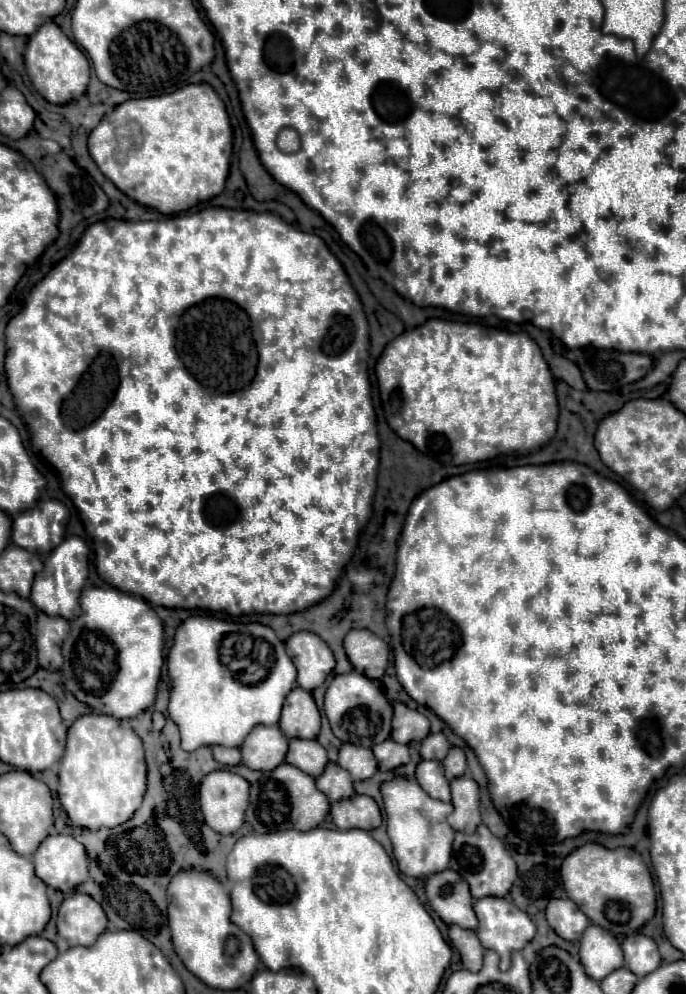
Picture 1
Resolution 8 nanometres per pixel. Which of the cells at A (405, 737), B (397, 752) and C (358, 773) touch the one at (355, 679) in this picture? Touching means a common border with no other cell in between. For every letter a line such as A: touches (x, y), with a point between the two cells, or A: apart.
A: touches (391, 719)
B: touches (380, 742)
C: touches (357, 745)

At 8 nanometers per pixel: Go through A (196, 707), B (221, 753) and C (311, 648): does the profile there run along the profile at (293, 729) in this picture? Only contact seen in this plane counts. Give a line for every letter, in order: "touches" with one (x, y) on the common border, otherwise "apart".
A: touches (283, 703)
B: apart
C: touches (302, 688)

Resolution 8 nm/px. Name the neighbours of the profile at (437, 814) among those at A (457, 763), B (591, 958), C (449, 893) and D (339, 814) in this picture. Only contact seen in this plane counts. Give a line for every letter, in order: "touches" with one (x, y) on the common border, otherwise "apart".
A: apart
B: apart
C: touches (435, 873)
D: touches (382, 812)

